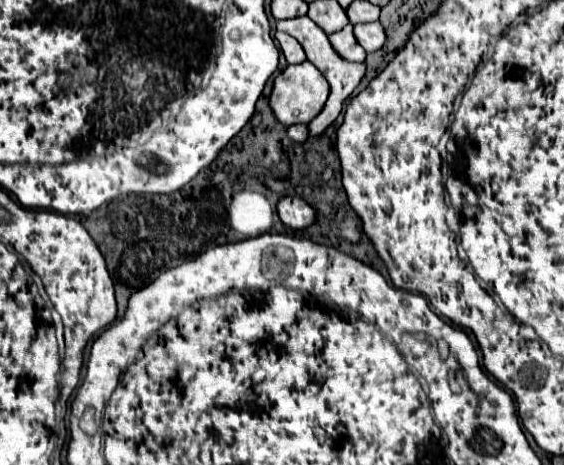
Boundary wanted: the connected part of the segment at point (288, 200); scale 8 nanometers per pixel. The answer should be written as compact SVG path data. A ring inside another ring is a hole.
M285 196L277 202L277 214L281 222L293 230L307 228L315 222L315 210L297 196Z

